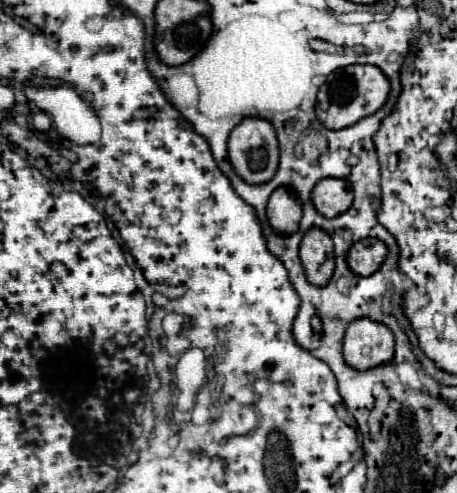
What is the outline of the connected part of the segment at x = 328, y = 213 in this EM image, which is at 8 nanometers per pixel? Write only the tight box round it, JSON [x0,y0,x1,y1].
[312,179,352,219]

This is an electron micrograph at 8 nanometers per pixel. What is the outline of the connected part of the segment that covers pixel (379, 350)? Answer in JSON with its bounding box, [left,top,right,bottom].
[344,319,394,371]

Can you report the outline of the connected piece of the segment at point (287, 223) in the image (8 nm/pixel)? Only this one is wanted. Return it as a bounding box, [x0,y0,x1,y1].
[266,187,302,235]

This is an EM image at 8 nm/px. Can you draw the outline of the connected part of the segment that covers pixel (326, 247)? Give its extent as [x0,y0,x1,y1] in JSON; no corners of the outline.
[300,229,334,287]

